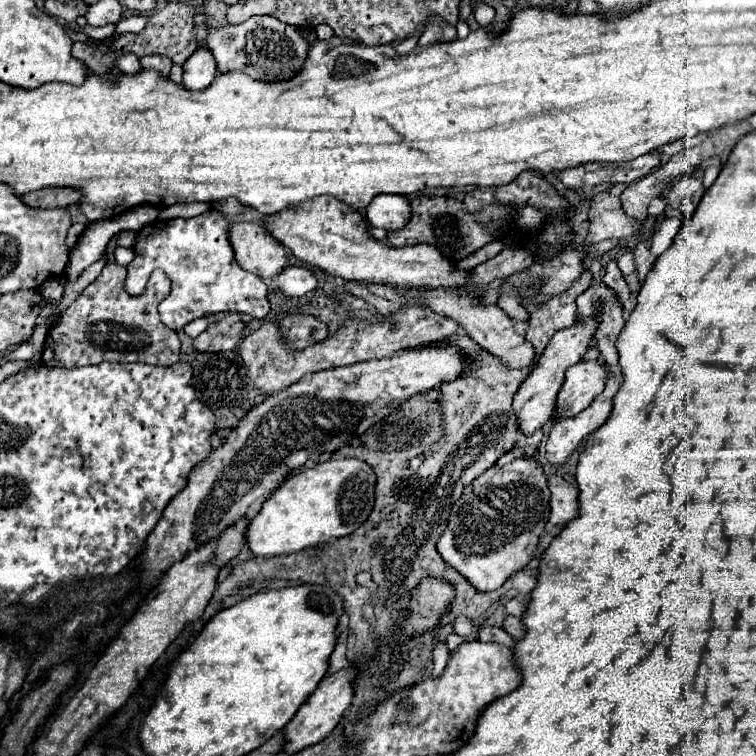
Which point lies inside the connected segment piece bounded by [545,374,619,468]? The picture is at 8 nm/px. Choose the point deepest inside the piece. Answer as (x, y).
(565, 435)

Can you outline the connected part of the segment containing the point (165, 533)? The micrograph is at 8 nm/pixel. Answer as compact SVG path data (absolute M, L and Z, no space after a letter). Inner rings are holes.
M437 344L431 348L419 348L419 350L407 350L401 354L395 354L391 358L381 360L367 360L357 362L351 366L341 368L329 368L315 372L311 376L303 376L303 380L291 384L289 388L283 388L281 392L275 392L267 396L257 408L253 408L237 428L229 432L229 436L223 440L219 448L215 448L201 464L197 464L189 478L187 486L171 500L155 526L155 530L147 538L145 552L137 560L137 566L143 570L143 580L149 586L157 582L157 578L173 564L179 562L187 552L195 550L199 544L219 536L223 528L229 528L235 524L235 520L243 518L251 504L267 500L275 488L285 480L285 476L301 470L303 466L311 466L317 462L317 458L325 452L333 454L335 450L347 446L353 442L353 438L361 436L369 426L377 424L385 416L389 416L395 408L399 408L405 400L409 400L415 394L433 390L441 386L443 382L453 382L461 378L467 372L467 358L459 352L457 346L451 344Z

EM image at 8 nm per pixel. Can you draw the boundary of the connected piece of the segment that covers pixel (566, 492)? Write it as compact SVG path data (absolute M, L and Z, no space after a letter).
M549 476L549 490L551 490L551 516L549 522L557 526L565 526L575 516L579 516L579 492L571 484L567 484L561 476Z

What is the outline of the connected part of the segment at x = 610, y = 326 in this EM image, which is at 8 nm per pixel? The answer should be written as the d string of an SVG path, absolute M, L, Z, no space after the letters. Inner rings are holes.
M591 286L577 298L577 306L579 318L593 316L599 320L599 328L595 332L599 352L611 372L617 376L617 380L621 380L619 352L615 348L615 342L625 326L625 312L619 298L607 286Z

